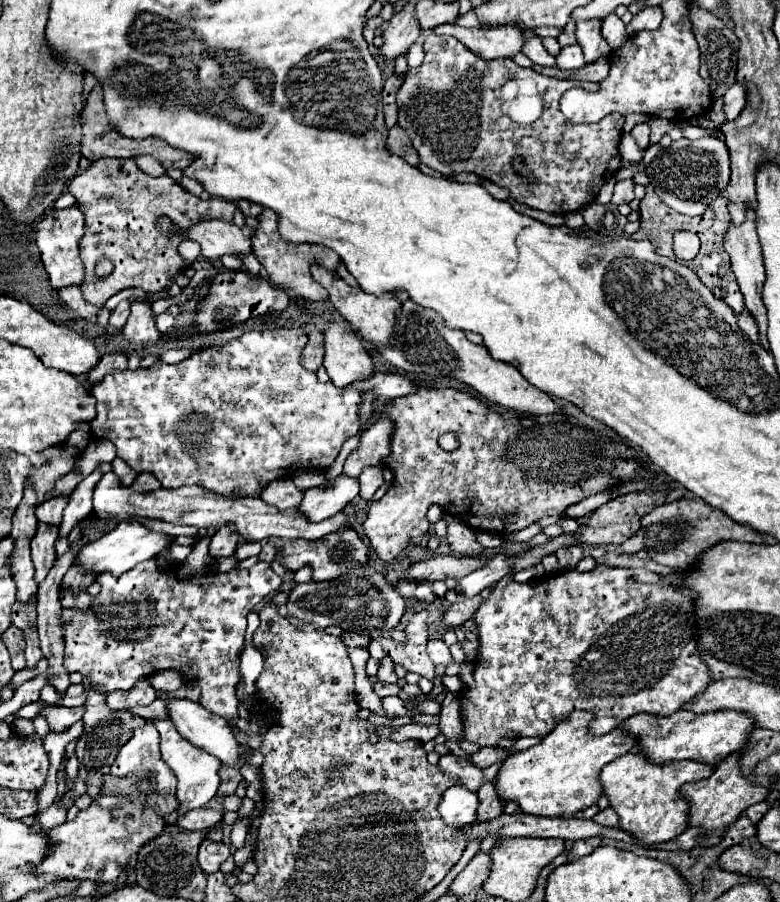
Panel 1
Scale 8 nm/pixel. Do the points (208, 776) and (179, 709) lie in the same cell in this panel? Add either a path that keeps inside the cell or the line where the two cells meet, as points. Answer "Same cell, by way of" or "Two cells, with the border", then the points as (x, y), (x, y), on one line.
Two cells, with the border (168, 719), (176, 726), (177, 732), (183, 738), (187, 738), (194, 745), (205, 749), (206, 753), (213, 754), (222, 764)

